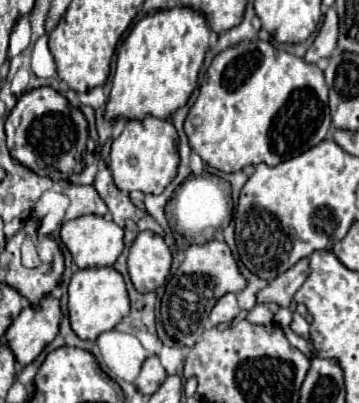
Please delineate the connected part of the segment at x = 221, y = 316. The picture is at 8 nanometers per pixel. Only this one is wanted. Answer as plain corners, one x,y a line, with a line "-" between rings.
227,293
215,303
209,317
211,317
213,325
229,325
231,321
237,319
237,315
239,315
237,297
235,297
235,293

